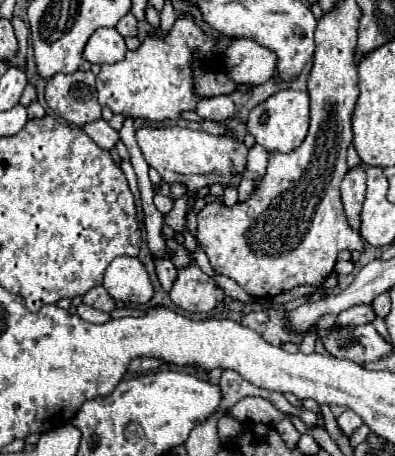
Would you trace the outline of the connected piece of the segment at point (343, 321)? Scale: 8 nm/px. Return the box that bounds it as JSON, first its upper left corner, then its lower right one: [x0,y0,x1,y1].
[337,305,375,325]

